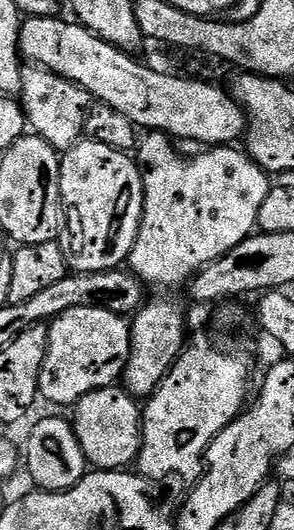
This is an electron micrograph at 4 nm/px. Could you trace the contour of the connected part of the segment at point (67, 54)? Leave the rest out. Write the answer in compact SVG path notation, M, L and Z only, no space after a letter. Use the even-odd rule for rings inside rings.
M28 17L19 27L19 51L30 64L39 65L56 73L58 77L69 79L91 94L96 102L113 107L125 115L136 127L143 131L166 133L172 139L180 137L183 141L200 141L203 147L227 147L244 136L248 127L247 114L236 104L234 98L222 91L205 85L201 81L186 81L171 73L158 73L147 65L142 65L130 53L124 53L116 45L105 43L95 33L89 32L84 25L74 20L63 21L58 17Z

